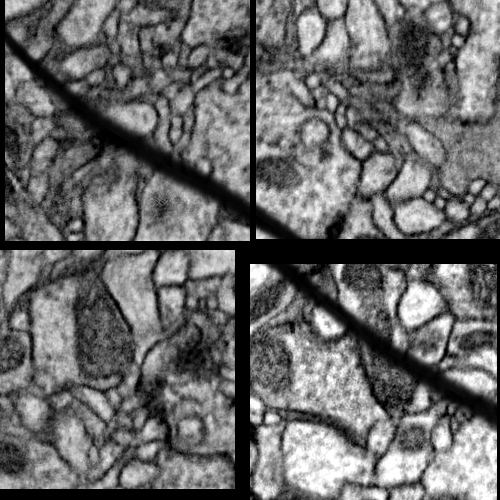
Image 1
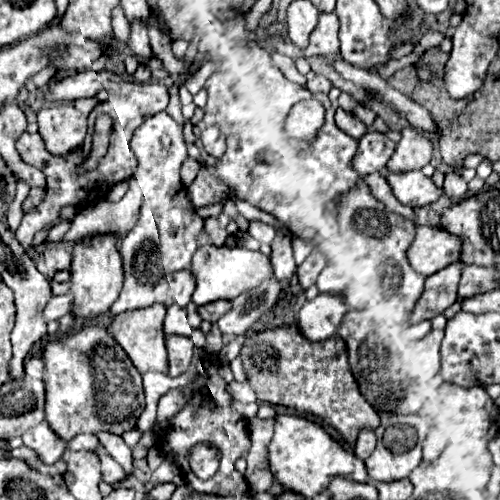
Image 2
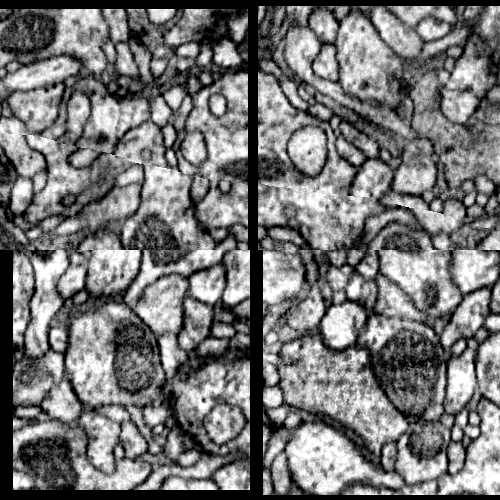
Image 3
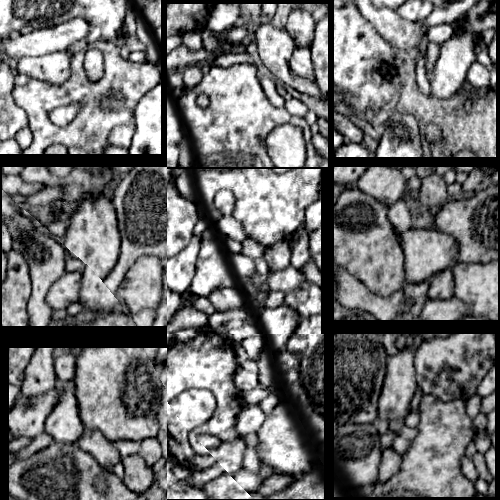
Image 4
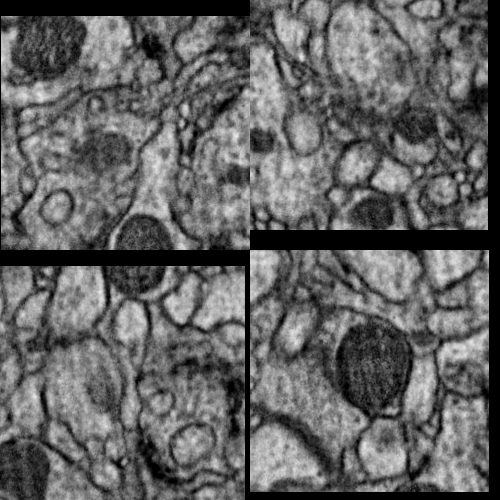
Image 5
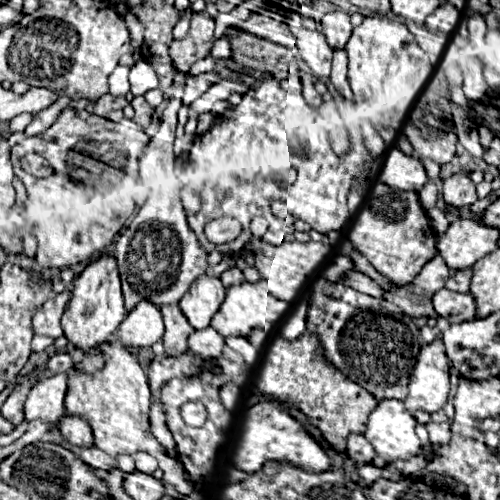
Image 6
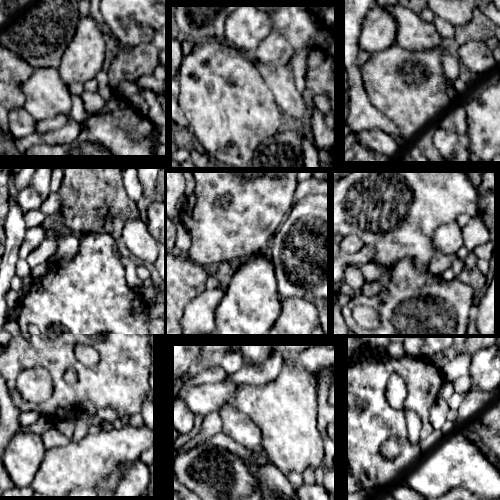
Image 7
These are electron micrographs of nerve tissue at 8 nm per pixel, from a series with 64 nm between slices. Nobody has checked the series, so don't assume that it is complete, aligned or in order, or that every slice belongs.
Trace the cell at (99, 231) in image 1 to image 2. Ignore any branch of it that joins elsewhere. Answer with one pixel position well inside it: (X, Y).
(98, 279)

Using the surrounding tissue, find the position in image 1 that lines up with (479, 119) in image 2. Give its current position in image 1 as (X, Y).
(481, 143)

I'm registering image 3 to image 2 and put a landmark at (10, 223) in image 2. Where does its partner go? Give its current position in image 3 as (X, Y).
(13, 211)

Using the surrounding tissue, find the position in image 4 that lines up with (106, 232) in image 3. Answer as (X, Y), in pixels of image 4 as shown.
(101, 194)

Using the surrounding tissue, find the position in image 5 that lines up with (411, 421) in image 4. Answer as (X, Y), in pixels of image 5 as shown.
(433, 417)

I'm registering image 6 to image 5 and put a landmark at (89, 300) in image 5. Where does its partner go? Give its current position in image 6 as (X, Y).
(106, 303)

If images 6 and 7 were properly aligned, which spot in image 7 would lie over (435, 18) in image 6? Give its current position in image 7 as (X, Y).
(271, 41)

